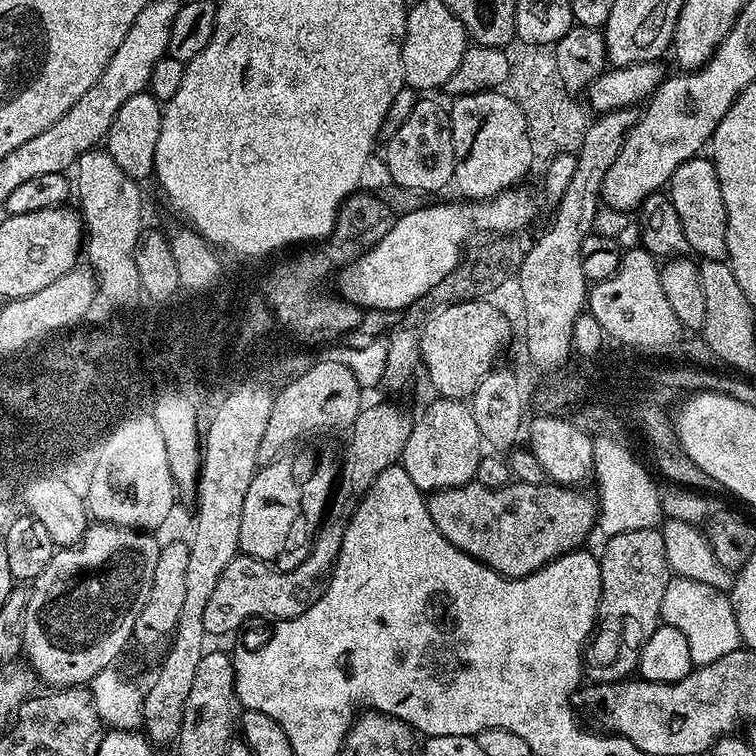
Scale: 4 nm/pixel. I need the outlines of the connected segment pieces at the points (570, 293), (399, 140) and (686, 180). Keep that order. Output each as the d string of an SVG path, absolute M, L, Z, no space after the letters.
M635 107L619 108L613 112L597 115L587 125L584 141L576 152L574 175L570 178L570 186L566 186L566 194L554 206L556 217L552 220L552 228L548 228L536 240L536 245L529 247L524 253L524 260L518 271L520 292L524 295L524 344L528 347L528 356L543 370L560 369L573 355L572 327L576 317L585 311L586 301L590 291L590 281L583 274L583 262L580 258L580 247L585 236L596 228L596 207L601 207L600 191L606 178L606 170L614 166L618 154L622 154L622 146L636 125L638 112Z
M420 98L416 105L408 112L408 117L396 128L396 133L388 140L388 149L384 152L384 160L388 163L388 172L392 175L392 180L397 189L410 192L420 192L430 194L430 192L440 192L444 187L453 183L452 171L458 159L458 145L452 140L452 118L447 107L444 108L432 98Z
M698 155L682 162L674 170L670 181L670 195L674 210L678 210L678 222L682 222L684 243L697 252L700 260L722 260L728 255L726 246L726 202L722 202L722 190L718 186L718 174L711 159Z

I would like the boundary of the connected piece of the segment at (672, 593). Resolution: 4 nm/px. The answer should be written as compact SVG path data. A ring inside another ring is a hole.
M673 575L669 579L666 594L662 594L660 619L667 627L678 630L686 638L693 665L718 662L718 658L742 647L729 593L714 586L706 586L704 582L694 582L694 578Z

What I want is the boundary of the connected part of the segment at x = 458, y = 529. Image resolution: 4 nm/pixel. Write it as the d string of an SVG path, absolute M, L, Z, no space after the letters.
M510 482L508 485L504 488L487 488L486 486L482 486L478 483L470 483L470 484L463 484L462 486L458 486L457 488L444 488L440 492L433 492L431 495L427 497L428 502L428 513L430 514L430 518L434 518L434 526L438 526L438 530L442 530L442 538L446 538L450 542L454 542L454 546L458 546L458 550L462 550L466 554L470 554L474 559L476 559L478 562L482 562L486 566L490 566L495 570L498 574L502 574L503 576L511 576L513 578L519 578L521 576L528 576L531 574L531 572L537 572L538 569L540 569L542 566L546 566L550 561L556 559L557 556L564 556L568 552L574 552L577 551L581 547L580 544L583 542L584 539L587 538L588 535L591 534L591 532L594 532L594 529L597 527L597 515L598 515L598 504L595 499L592 500L590 497L587 496L586 493L580 492L584 490L577 490L575 487L572 486L561 486L558 484L553 484L551 482L545 482L542 484L522 484L519 482Z

